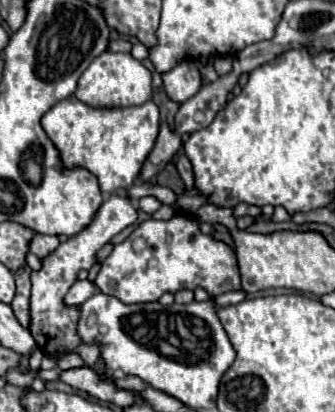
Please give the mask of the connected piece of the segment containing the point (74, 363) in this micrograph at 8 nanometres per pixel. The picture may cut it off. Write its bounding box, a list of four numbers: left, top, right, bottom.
[29,196,137,370]

